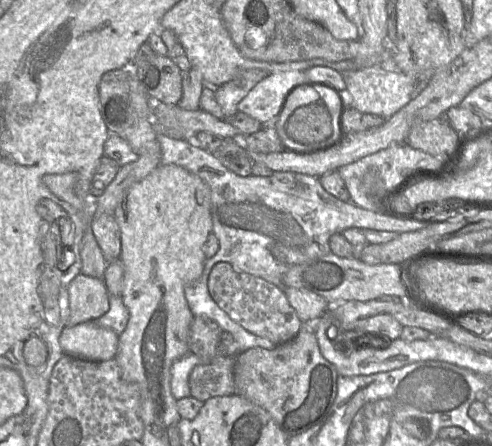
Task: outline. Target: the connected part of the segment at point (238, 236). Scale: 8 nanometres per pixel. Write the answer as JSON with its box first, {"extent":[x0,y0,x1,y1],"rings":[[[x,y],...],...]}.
{"extent":[156,135,430,354],"rings":[[[166,135],[156,136],[161,147],[160,165],[175,164],[181,166],[199,176],[210,187],[212,233],[219,241],[219,249],[214,256],[206,259],[202,275],[196,282],[185,287],[184,294],[194,316],[208,317],[215,321],[222,331],[233,335],[239,344],[238,354],[254,347],[271,350],[276,348],[277,345],[266,338],[247,331],[231,319],[212,299],[208,290],[208,278],[216,264],[226,262],[244,273],[260,277],[274,285],[282,286],[282,276],[292,266],[329,254],[331,252],[329,238],[335,233],[341,233],[351,227],[404,233],[423,229],[430,224],[424,219],[393,217],[378,211],[360,208],[351,201],[341,201],[329,194],[322,187],[319,178],[315,176],[290,171],[277,171],[267,177],[252,174],[242,177],[227,169],[212,153],[199,147],[193,140],[174,139]]]}

